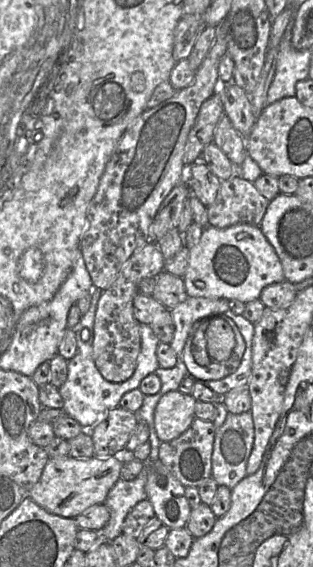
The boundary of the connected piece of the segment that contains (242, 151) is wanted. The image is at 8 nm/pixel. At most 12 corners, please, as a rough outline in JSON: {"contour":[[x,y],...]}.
{"contour":[[226,114],[215,128],[213,142],[235,167],[249,156],[246,139]]}

